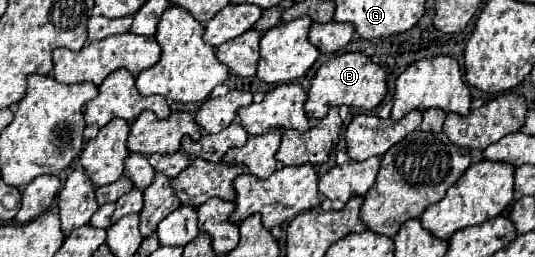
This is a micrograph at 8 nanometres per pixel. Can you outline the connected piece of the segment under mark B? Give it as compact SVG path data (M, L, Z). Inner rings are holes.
M343 53L343 55L337 55L329 63L319 67L319 71L313 77L311 87L309 87L305 111L307 111L307 115L323 119L327 115L327 111L335 105L353 105L353 107L363 107L363 109L375 109L385 99L385 95L387 95L387 73L385 73L385 69L379 63L373 63L371 57L367 57L363 53Z

